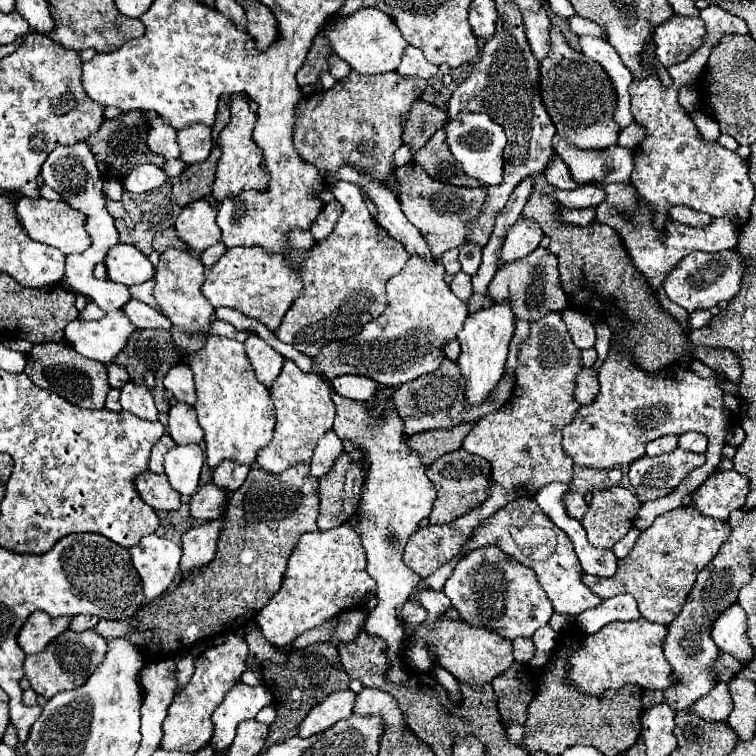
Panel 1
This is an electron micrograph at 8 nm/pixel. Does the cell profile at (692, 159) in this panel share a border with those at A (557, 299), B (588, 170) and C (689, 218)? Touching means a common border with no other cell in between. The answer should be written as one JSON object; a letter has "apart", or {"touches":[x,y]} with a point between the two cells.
{"A":"apart","B":{"touches":[633,165]},"C":{"touches":[689,207]}}

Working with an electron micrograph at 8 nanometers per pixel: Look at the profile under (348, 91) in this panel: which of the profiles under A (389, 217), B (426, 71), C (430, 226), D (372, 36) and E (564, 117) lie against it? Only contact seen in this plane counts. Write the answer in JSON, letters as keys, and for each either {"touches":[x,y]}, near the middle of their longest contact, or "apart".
{"A":{"touches":[362,172]},"B":{"touches":[411,76]},"C":{"touches":[393,175]},"D":{"touches":[372,74]},"E":"apart"}

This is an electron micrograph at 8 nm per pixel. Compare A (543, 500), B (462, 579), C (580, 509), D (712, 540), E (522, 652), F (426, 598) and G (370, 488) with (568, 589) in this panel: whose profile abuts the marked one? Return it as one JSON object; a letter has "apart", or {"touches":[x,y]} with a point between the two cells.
{"A":{"touches":[547,516]},"B":{"touches":[512,558]},"C":"apart","D":{"touches":[589,588]},"E":"apart","F":{"touches":[427,589]},"G":{"touches":[414,587]}}

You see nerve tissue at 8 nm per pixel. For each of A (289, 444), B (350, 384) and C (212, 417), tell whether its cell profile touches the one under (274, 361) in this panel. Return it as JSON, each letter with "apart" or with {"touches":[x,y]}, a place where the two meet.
{"A":{"touches":[278,375]},"B":"apart","C":{"touches":[253,368]}}

